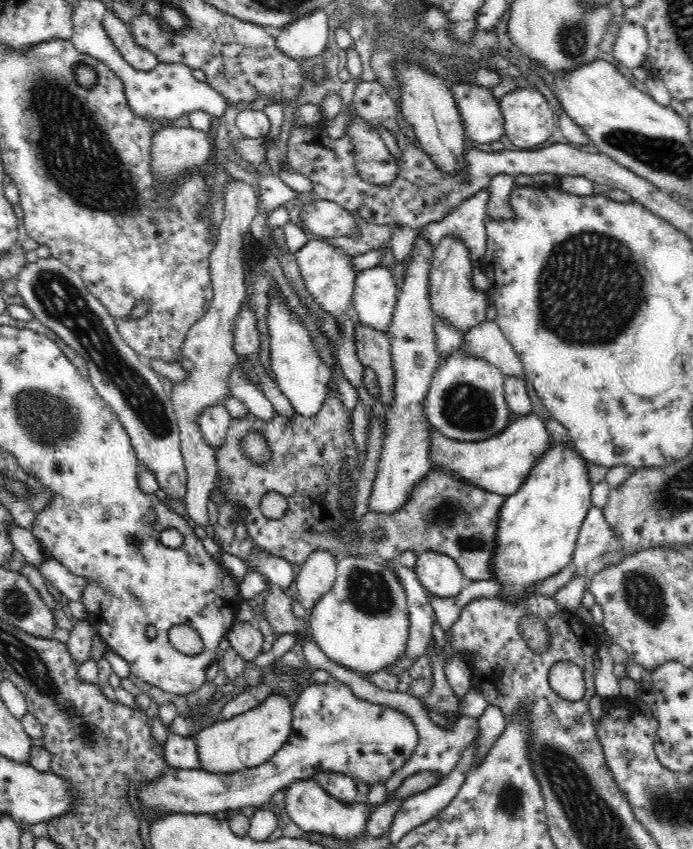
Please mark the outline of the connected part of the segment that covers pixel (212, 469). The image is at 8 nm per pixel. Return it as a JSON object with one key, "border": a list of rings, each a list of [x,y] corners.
{"border":[[[234,182],[225,188],[224,192],[225,205],[223,207],[224,217],[219,226],[216,246],[209,256],[209,273],[211,274],[211,283],[213,286],[213,299],[211,300],[208,312],[192,324],[189,328],[184,344],[181,348],[181,358],[192,360],[194,368],[186,372],[188,378],[184,378],[178,383],[172,383],[170,400],[178,428],[181,436],[181,453],[187,472],[187,491],[185,492],[185,509],[186,515],[198,527],[206,530],[208,524],[208,511],[206,504],[210,500],[210,495],[216,490],[218,483],[217,458],[215,449],[212,448],[205,440],[200,430],[198,419],[205,408],[209,406],[223,405],[223,402],[233,396],[230,389],[230,373],[238,367],[239,354],[235,351],[235,322],[239,315],[240,306],[244,301],[244,277],[242,276],[242,255],[247,248],[247,237],[251,227],[251,222],[257,213],[258,196],[252,189],[252,186],[244,182]]]}

